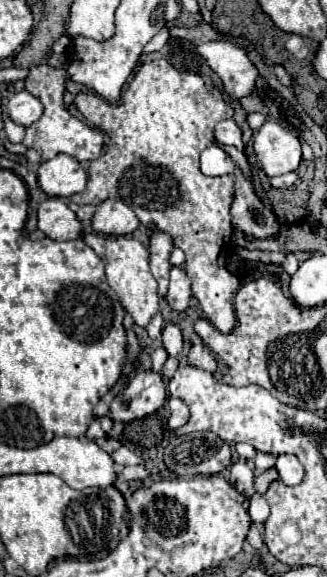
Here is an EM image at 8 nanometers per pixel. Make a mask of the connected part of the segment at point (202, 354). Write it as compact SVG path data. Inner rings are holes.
M191 346L189 354L187 354L187 364L201 368L201 370L207 370L207 372L217 370L217 360L213 358L213 354L205 346Z

